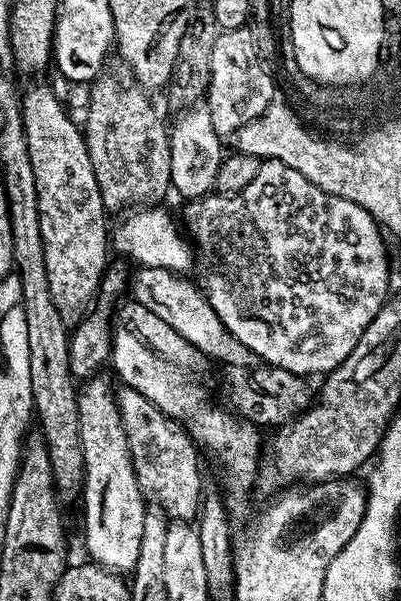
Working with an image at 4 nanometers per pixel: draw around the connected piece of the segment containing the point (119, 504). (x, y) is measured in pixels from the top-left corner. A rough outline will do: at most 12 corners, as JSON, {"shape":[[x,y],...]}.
{"shape":[[114,386],[78,390],[84,546],[128,576],[146,499]]}

